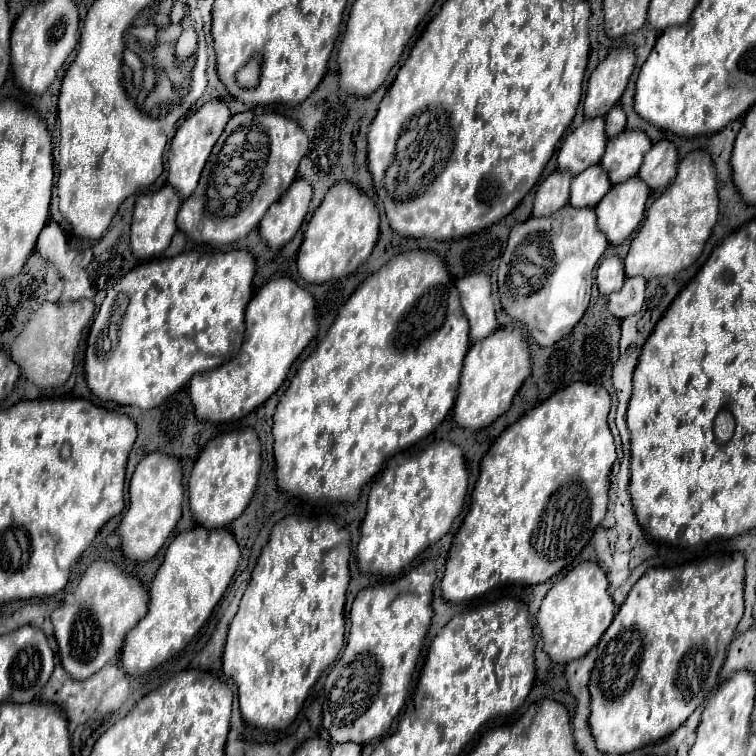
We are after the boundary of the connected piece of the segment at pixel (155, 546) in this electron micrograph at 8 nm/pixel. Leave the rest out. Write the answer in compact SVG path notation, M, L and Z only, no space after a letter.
M161 451L147 453L129 483L129 509L119 523L119 537L123 553L133 561L149 561L163 547L165 539L175 529L181 519L181 503L183 503L183 467L177 457L165 455Z

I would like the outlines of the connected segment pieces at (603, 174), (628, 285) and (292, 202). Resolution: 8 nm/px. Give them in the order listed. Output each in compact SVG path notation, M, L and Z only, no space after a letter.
M593 165L587 167L583 173L575 175L571 181L571 199L569 205L573 207L587 207L587 205L597 205L599 199L603 199L603 195L611 189L611 181L607 171L603 171L603 167Z
M627 277L621 291L609 295L609 311L617 319L625 319L641 309L645 299L645 279L643 277Z
M295 179L291 187L275 201L259 223L261 239L271 249L281 249L285 243L293 239L297 229L301 227L311 201L311 183L305 179Z

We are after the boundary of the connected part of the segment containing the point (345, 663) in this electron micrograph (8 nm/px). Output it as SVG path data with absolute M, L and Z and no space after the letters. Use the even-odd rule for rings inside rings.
M423 561L417 567L413 567L403 577L391 581L391 583L379 583L375 587L367 587L357 593L349 619L351 619L351 631L347 639L347 647L341 655L341 659L335 661L331 667L331 673L325 679L325 701L323 701L323 727L329 733L331 741L335 743L359 743L365 745L371 739L383 737L393 719L399 715L399 711L405 705L411 677L417 665L417 657L421 653L425 635L431 625L433 609L433 583L435 583L435 563Z

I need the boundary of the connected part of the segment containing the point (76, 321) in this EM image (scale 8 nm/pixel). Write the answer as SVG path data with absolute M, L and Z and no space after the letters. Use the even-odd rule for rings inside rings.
M93 301L77 303L43 303L29 319L27 327L13 341L9 355L21 367L23 375L37 387L63 387L73 371L73 359L81 341L81 331L93 317Z

